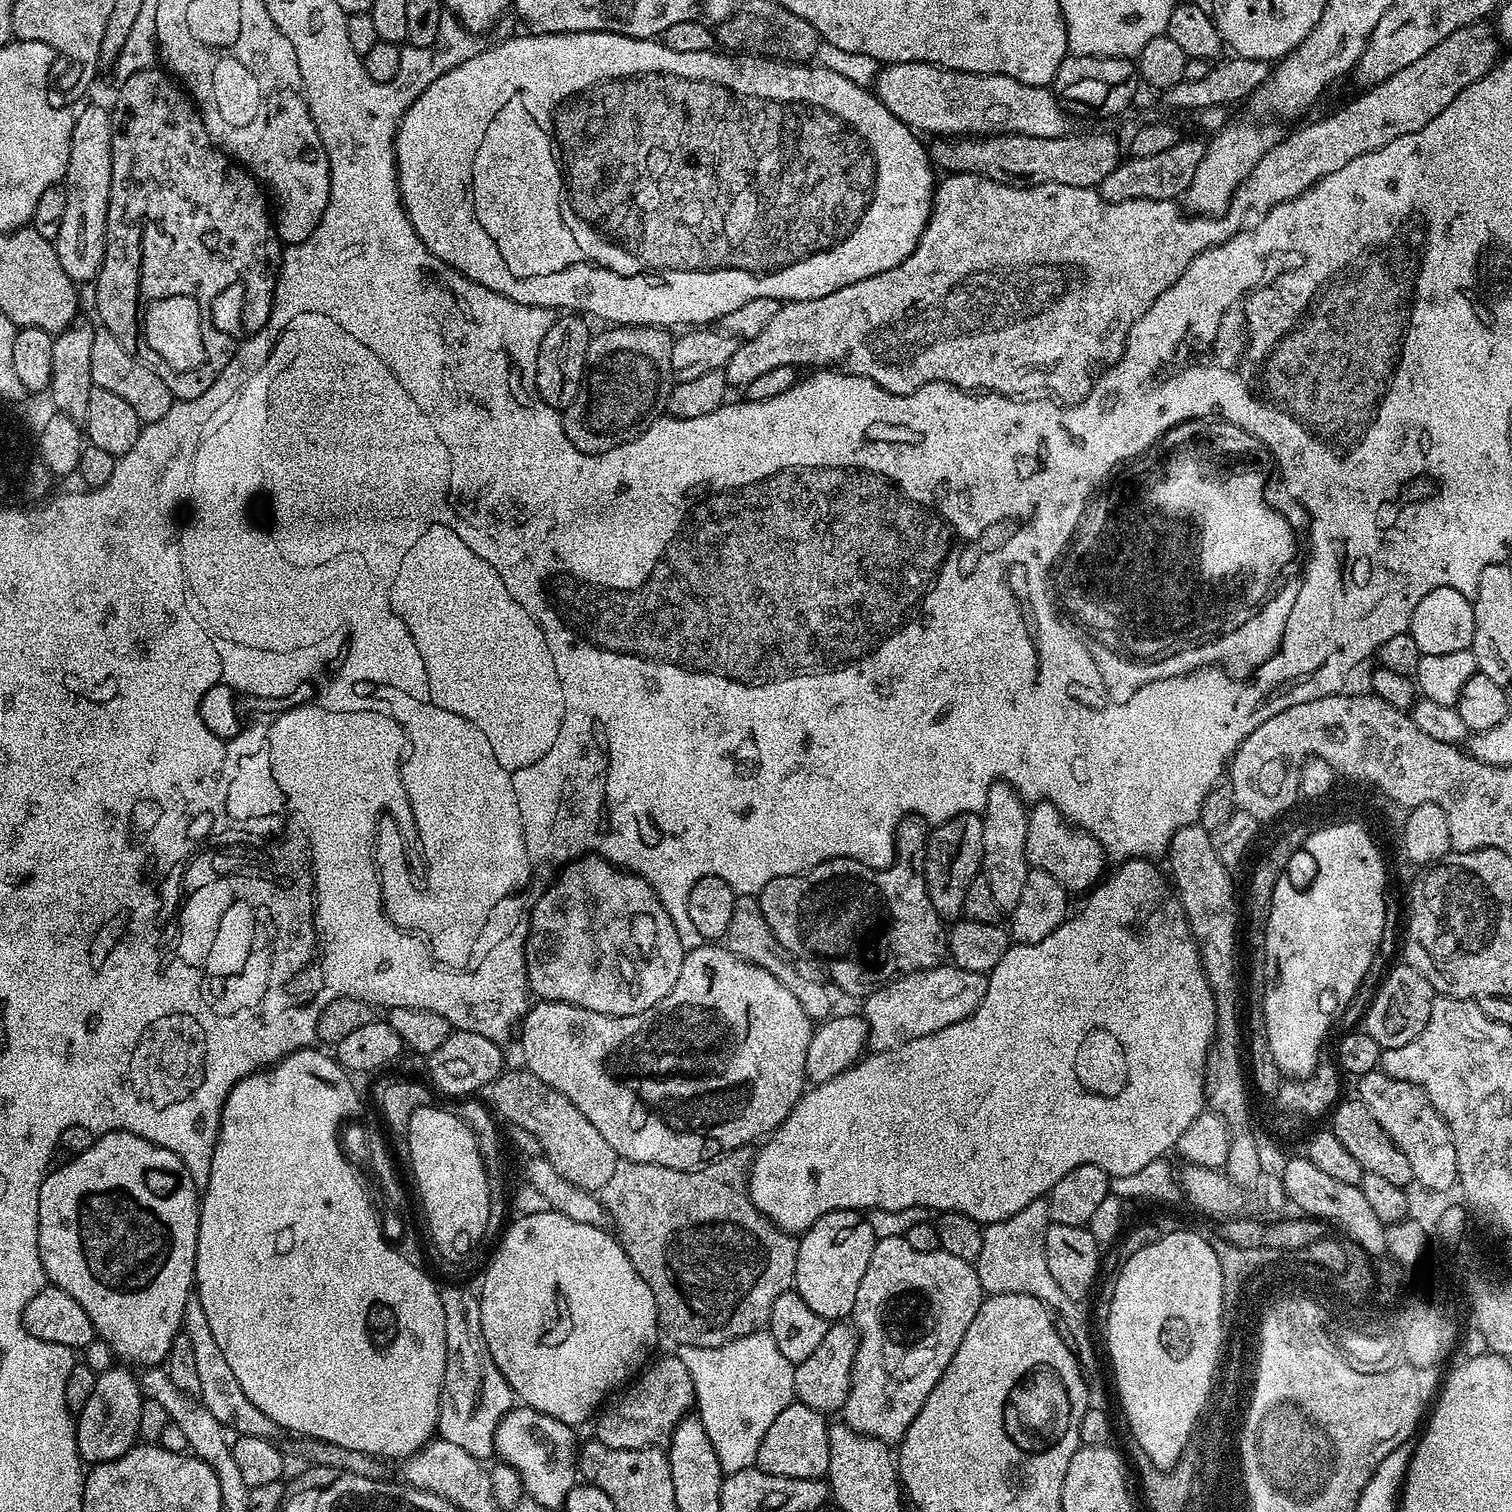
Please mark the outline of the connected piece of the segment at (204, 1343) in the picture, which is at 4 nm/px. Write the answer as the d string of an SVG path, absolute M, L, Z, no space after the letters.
M195 1294L188 1296L186 1310L183 1312L182 1330L184 1335L190 1338L193 1343L193 1353L196 1360L198 1373L199 1390L197 1392L199 1402L214 1415L224 1427L231 1429L237 1435L266 1438L273 1441L277 1435L281 1435L282 1429L277 1426L272 1419L246 1398L242 1391L234 1370L227 1365L226 1358L222 1357L222 1350L218 1347L218 1342L214 1340L211 1333L210 1324L206 1319L206 1312L202 1309L201 1300Z

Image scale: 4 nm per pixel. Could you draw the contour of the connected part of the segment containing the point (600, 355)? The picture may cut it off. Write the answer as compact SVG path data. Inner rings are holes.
M608 326L605 332L596 332L586 350L585 369L591 370L580 383L578 394L570 406L563 409L562 419L566 438L579 452L597 456L600 452L614 450L614 446L622 446L622 442L630 442L638 434L642 434L653 420L657 419L662 408L662 388L660 380L673 379L670 366L673 333L664 326Z

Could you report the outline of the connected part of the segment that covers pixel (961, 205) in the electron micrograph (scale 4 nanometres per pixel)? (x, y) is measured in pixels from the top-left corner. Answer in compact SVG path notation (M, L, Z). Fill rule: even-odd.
M1477 22L1468 25L1467 28L1460 28L1454 34L1450 34L1450 38L1446 38L1442 42L1438 42L1438 46L1434 46L1434 50L1430 50L1430 54L1422 54L1422 58L1418 58L1418 62L1414 62L1410 66L1406 66L1406 70L1398 70L1398 74L1394 74L1390 78L1386 78L1381 84L1373 84L1364 92L1361 96L1356 96L1349 102L1345 108L1337 110L1333 116L1324 116L1321 120L1316 120L1313 124L1308 124L1305 128L1300 128L1297 132L1289 131L1285 135L1283 140L1280 140L1275 144L1270 151L1266 154L1262 154L1262 158L1254 166L1254 170L1250 170L1250 174L1240 185L1238 190L1234 194L1231 206L1228 207L1227 213L1218 216L1197 216L1195 214L1188 215L1185 209L1181 207L1176 200L1127 200L1126 202L1110 202L1106 198L1102 198L1096 188L1083 188L1082 186L1062 186L1061 184L1039 184L1033 188L1018 188L1015 184L1003 184L997 180L991 180L988 176L979 176L973 172L954 172L945 175L943 179L937 183L936 191L932 198L932 216L928 219L928 225L922 230L922 238L918 242L916 249L910 254L910 258L906 258L898 266L894 266L894 270L889 272L883 272L878 274L874 278L862 278L862 282L854 282L850 286L842 286L842 290L834 290L834 294L826 294L826 298L814 298L813 300L794 300L791 302L781 303L778 314L774 314L774 318L770 318L770 323L766 325L766 330L762 330L762 334L758 334L754 338L743 341L738 346L738 350L734 350L734 358L730 358L726 369L726 375L729 385L746 386L750 382L754 382L754 378L759 378L761 374L766 374L770 370L774 370L777 366L790 366L791 364L797 366L803 366L803 364L816 364L812 366L836 366L832 364L845 364L847 371L853 376L861 376L867 380L872 380L882 390L886 390L890 394L895 396L905 396L906 394L914 394L914 390L918 390L922 386L926 386L930 382L942 382L945 380L947 384L953 385L965 390L991 390L998 392L1002 396L1010 396L1013 398L1023 397L1025 394L1036 394L1040 387L1043 386L1044 380L1052 380L1052 392L1051 395L1055 397L1057 401L1067 402L1068 404L1077 404L1080 400L1085 400L1090 394L1094 383L1094 371L1092 368L1099 369L1101 366L1111 366L1120 359L1120 355L1124 352L1126 346L1126 338L1130 334L1130 326L1134 326L1134 322L1138 322L1138 318L1142 314L1146 314L1146 310L1150 310L1150 306L1154 306L1154 302L1160 295L1162 295L1167 288L1174 286L1174 282L1178 282L1180 275L1186 270L1186 266L1190 266L1190 262L1194 262L1194 258L1198 254L1202 254L1207 248L1213 248L1216 244L1225 244L1232 236L1237 236L1238 233L1245 231L1249 227L1250 222L1255 221L1257 218L1267 214L1274 206L1278 206L1282 202L1287 200L1293 200L1298 194L1302 194L1310 187L1311 184L1316 184L1322 178L1326 178L1326 174L1334 174L1334 170L1342 170L1342 166L1346 166L1346 162L1350 162L1354 158L1358 158L1362 154L1367 152L1373 152L1379 148L1384 148L1390 142L1394 142L1394 138L1402 138L1402 134L1414 134L1414 130L1422 130L1422 126L1426 126L1426 122L1430 122L1430 118L1438 118L1438 114L1442 114L1442 110L1446 110L1446 106L1450 106L1450 102L1454 102L1454 98L1458 98L1458 94L1462 94L1462 90L1466 90L1466 86L1470 86L1474 82L1478 82L1478 78L1482 78L1492 69L1493 64L1497 63L1498 55L1496 56L1496 44L1498 45L1497 37L1487 28L1487 23Z

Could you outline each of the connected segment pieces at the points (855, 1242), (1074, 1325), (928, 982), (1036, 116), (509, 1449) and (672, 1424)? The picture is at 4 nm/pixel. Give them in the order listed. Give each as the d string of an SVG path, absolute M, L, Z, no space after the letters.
M859 1211L831 1212L818 1218L798 1240L794 1291L823 1320L840 1322L851 1317L854 1298L858 1298L858 1286L866 1275L866 1266L870 1266L870 1254L874 1254L876 1241L867 1215Z
M1041 1198L1030 1202L1030 1206L1022 1206L1018 1214L1010 1214L1010 1218L1002 1222L987 1225L982 1238L982 1254L978 1254L974 1262L978 1282L988 1296L1030 1294L1055 1313L1062 1324L1064 1319L1063 1327L1066 1332L1068 1327L1067 1335L1074 1345L1076 1359L1084 1369L1085 1377L1095 1382L1100 1376L1100 1364L1096 1361L1096 1352L1092 1349L1091 1338L1088 1337L1088 1320L1080 1309L1083 1307L1077 1301L1066 1298L1066 1293L1050 1275L1050 1266L1046 1266L1046 1230L1049 1223L1048 1202L1047 1199Z
M945 962L939 968L928 968L924 972L897 976L879 985L869 991L863 1001L862 1017L868 1024L867 1047L872 1052L885 1052L914 1038L922 1038L946 1026L954 1026L954 1022L962 1022L962 1018L978 1010L987 985L988 977L985 973L962 970L951 962Z
M898 62L881 67L874 91L878 99L907 127L917 133L933 132L936 138L979 138L982 136L1033 136L1062 138L1073 131L1073 117L1065 112L1051 87L1026 86L1014 78L959 72L926 62Z
M513 1406L498 1422L494 1434L495 1455L516 1471L529 1501L532 1499L544 1508L563 1509L570 1490L578 1483L578 1439L572 1432L575 1432L573 1425L563 1424L558 1422L558 1418L550 1418L538 1410L523 1406Z
M672 1354L672 1356L662 1357L661 1360L655 1360L653 1359L615 1397L616 1401L613 1399L595 1417L595 1439L618 1450L664 1446L672 1439L672 1432L676 1429L676 1424L685 1414L693 1411L696 1391L694 1382L690 1378L690 1370L682 1366L679 1355Z

